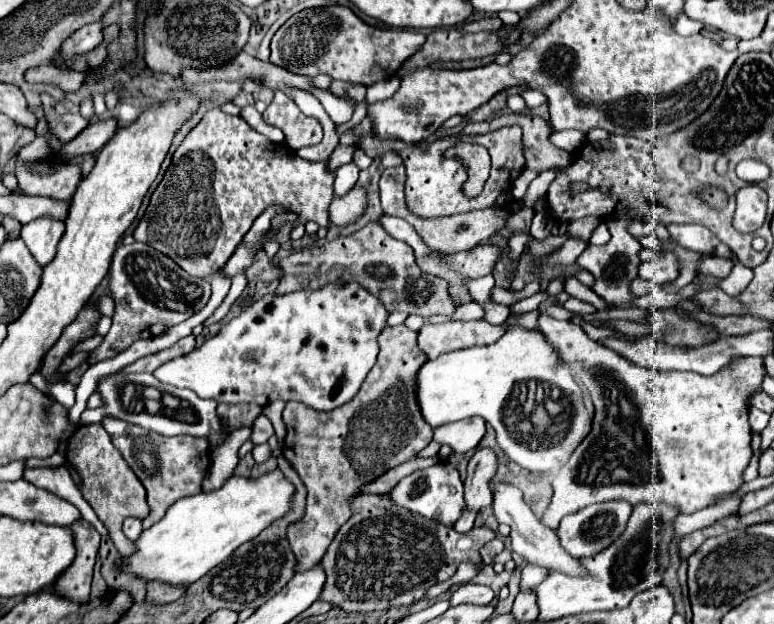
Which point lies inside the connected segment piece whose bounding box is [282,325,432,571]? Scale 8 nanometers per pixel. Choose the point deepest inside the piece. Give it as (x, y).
(336, 453)

